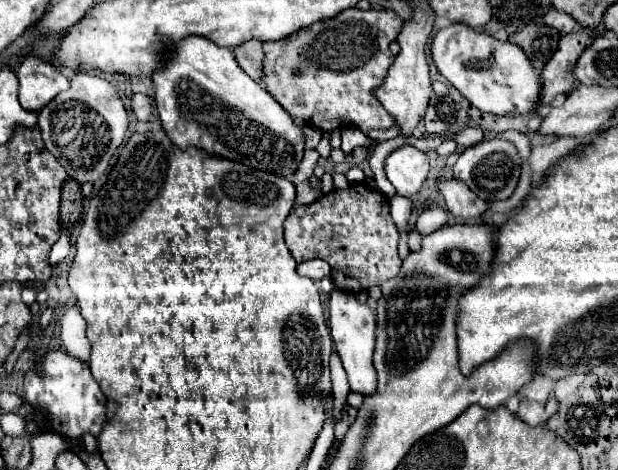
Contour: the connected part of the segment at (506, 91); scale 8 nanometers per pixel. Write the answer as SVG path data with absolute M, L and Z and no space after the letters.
M453 23L435 35L431 55L439 73L479 111L493 115L529 115L541 105L541 73L535 71L525 51L513 43L501 43L487 33Z

